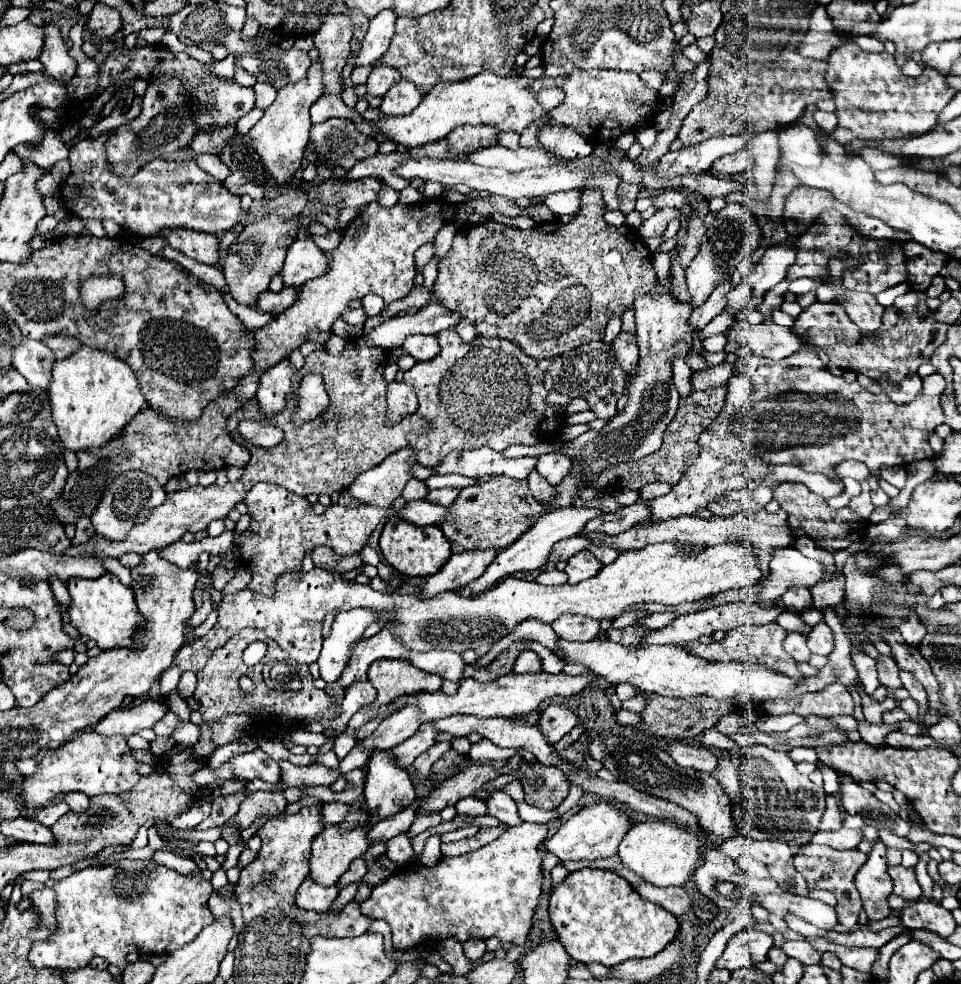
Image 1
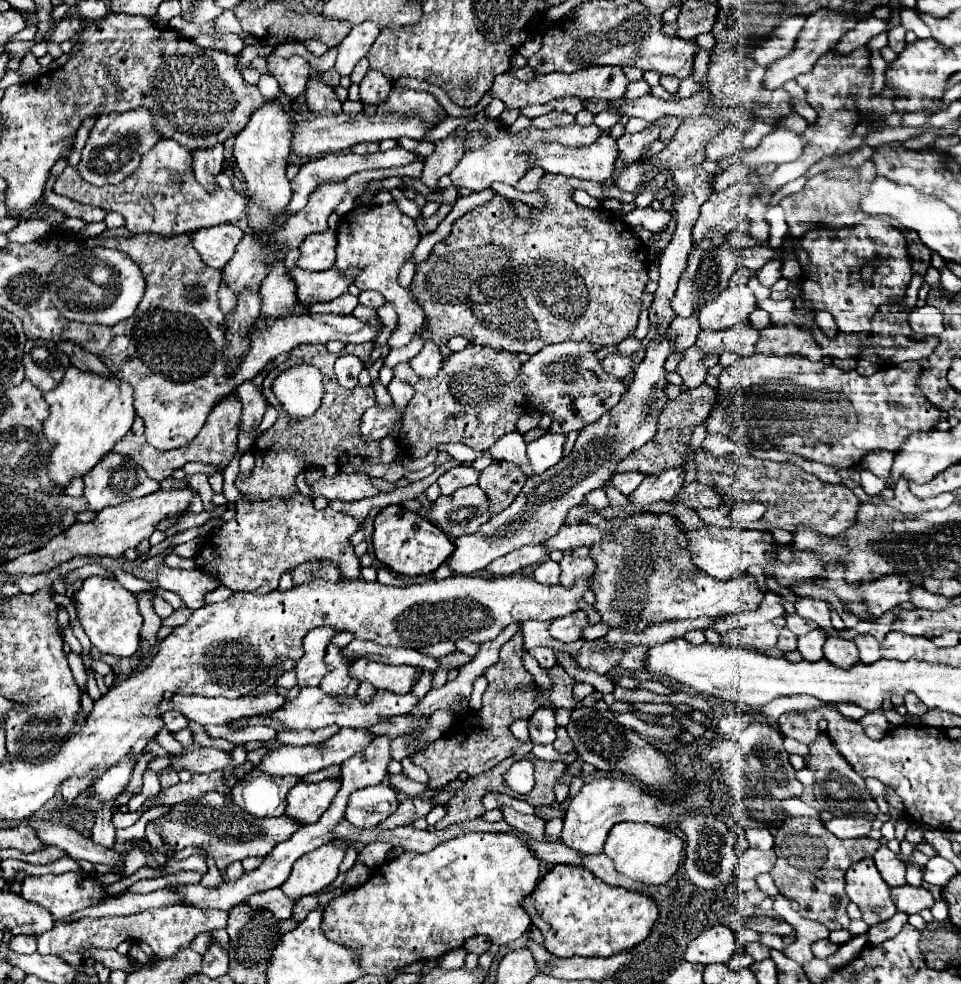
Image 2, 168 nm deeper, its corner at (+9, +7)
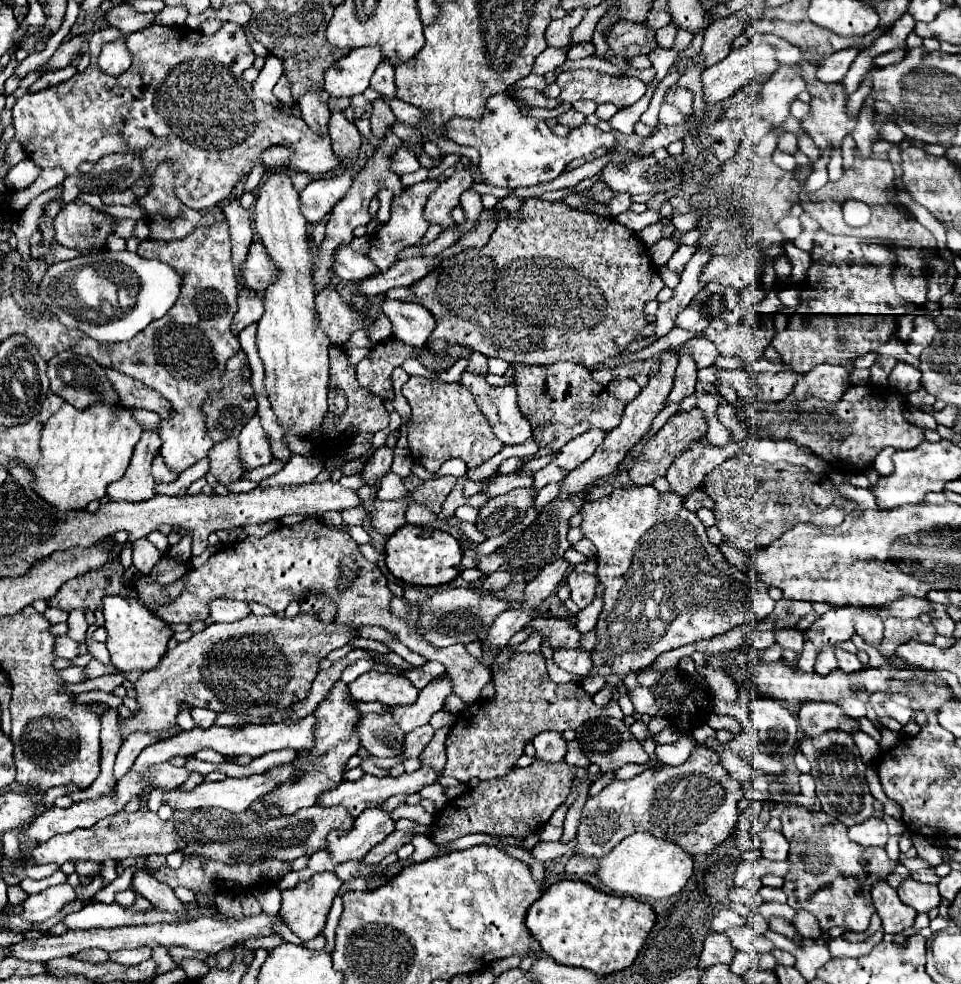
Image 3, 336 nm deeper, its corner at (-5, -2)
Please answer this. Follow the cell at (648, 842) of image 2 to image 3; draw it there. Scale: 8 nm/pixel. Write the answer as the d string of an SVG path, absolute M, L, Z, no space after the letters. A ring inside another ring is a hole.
M632 833L624 837L606 857L600 859L598 877L618 895L666 899L678 893L692 877L694 861L676 843L656 839L652 833Z

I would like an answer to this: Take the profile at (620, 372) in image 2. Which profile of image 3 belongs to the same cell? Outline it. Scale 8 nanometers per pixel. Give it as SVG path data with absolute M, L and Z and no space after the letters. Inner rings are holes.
M614 379L614 381L608 383L608 391L618 395L618 399L628 403L628 401L632 401L638 395L640 385L634 379Z

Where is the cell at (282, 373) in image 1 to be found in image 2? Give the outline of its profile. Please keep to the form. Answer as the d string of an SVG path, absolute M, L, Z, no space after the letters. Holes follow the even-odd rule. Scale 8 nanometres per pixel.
M252 380L240 384L236 390L236 398L242 402L242 416L240 416L240 430L252 432L262 422L262 416L266 412L266 398L262 392L252 384Z

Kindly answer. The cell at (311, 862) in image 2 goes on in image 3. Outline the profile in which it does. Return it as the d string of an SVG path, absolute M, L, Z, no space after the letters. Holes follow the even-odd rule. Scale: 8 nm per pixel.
M324 871L324 873L316 873L310 879L298 883L292 889L284 889L282 891L282 907L280 907L280 915L286 915L286 921L290 923L290 929L302 939L302 941L310 941L314 939L326 921L326 915L330 911L332 899L338 895L340 887L344 885L344 881L334 875L332 871Z

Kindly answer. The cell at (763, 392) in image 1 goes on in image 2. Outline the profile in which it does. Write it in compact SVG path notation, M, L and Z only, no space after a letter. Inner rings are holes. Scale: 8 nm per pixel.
M752 354L752 356L746 356L746 358L738 358L736 364L728 366L722 370L720 374L720 386L718 386L718 398L716 398L716 404L708 416L708 432L716 432L716 434L724 434L736 442L742 442L742 444L754 444L756 448L778 448L778 450L786 450L786 452L792 452L792 454L800 454L808 460L816 460L816 462L822 462L822 464L830 464L830 466L836 466L836 468L850 468L852 464L858 464L868 452L872 452L874 448L886 448L890 452L896 452L906 440L910 434L914 432L926 432L930 430L942 416L940 416L940 410L934 408L922 394L922 390L918 388L916 380L920 376L920 364L918 362L900 362L900 364L894 364L890 368L882 368L878 370L876 374L872 376L860 376L856 370L840 370L832 364L824 364L824 362L810 362L806 358L798 358L798 356L786 356L786 358L780 358L780 356L764 356L764 354Z

